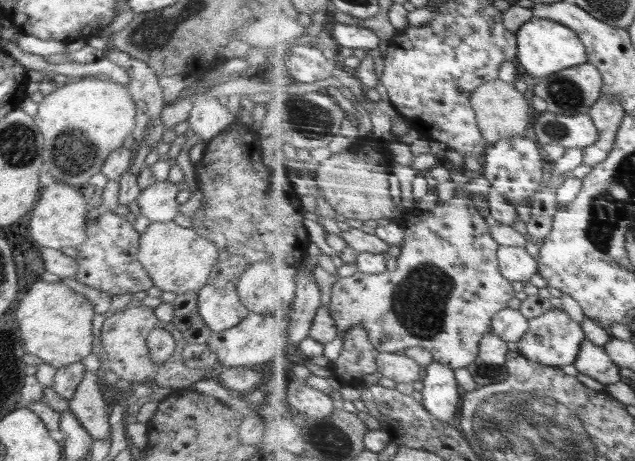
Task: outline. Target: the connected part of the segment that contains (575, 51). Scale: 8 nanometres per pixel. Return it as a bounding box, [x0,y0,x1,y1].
[518,17,591,79]

